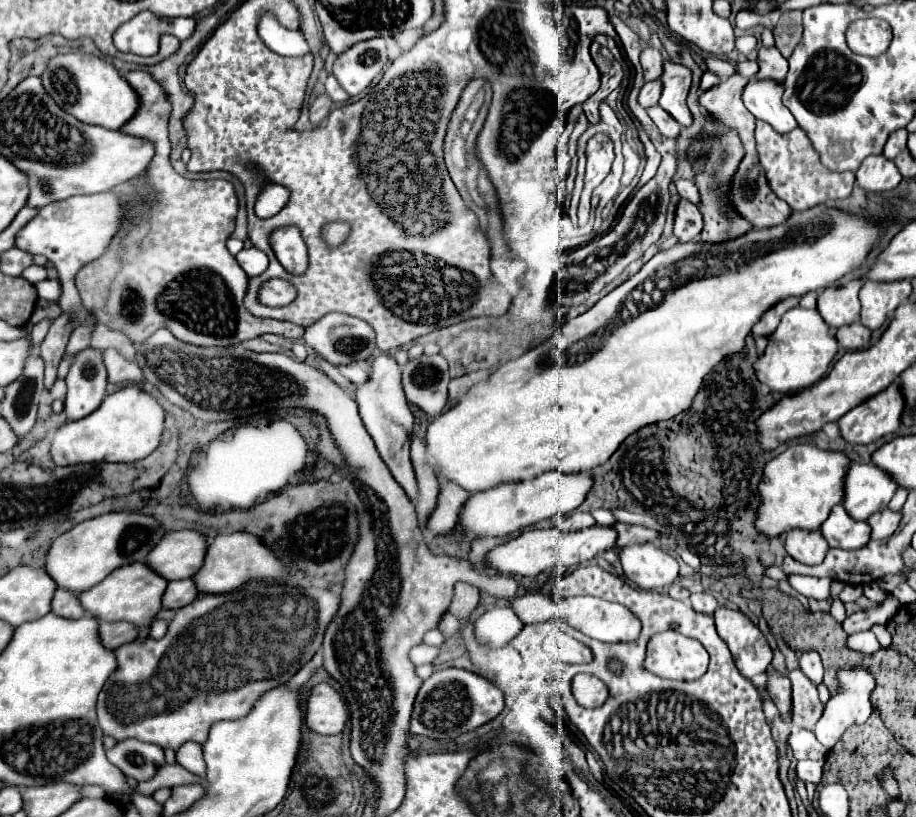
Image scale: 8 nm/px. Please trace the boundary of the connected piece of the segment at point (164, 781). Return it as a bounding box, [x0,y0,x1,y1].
[136,764,202,796]

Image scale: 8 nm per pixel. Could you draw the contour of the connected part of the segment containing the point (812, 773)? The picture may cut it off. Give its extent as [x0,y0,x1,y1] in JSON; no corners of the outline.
[796,760,824,784]

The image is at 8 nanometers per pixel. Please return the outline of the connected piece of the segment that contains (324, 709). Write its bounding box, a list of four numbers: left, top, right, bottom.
[306,684,346,734]

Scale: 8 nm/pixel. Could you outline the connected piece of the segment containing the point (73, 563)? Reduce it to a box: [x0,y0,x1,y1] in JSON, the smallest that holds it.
[46,512,164,594]

